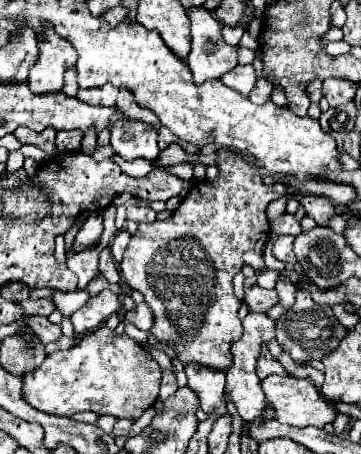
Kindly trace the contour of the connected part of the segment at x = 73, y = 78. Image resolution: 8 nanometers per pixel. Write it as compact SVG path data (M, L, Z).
M71 67L71 71L67 71L67 75L65 75L63 93L69 97L76 97L77 91L79 91L79 83L77 83L76 67Z

